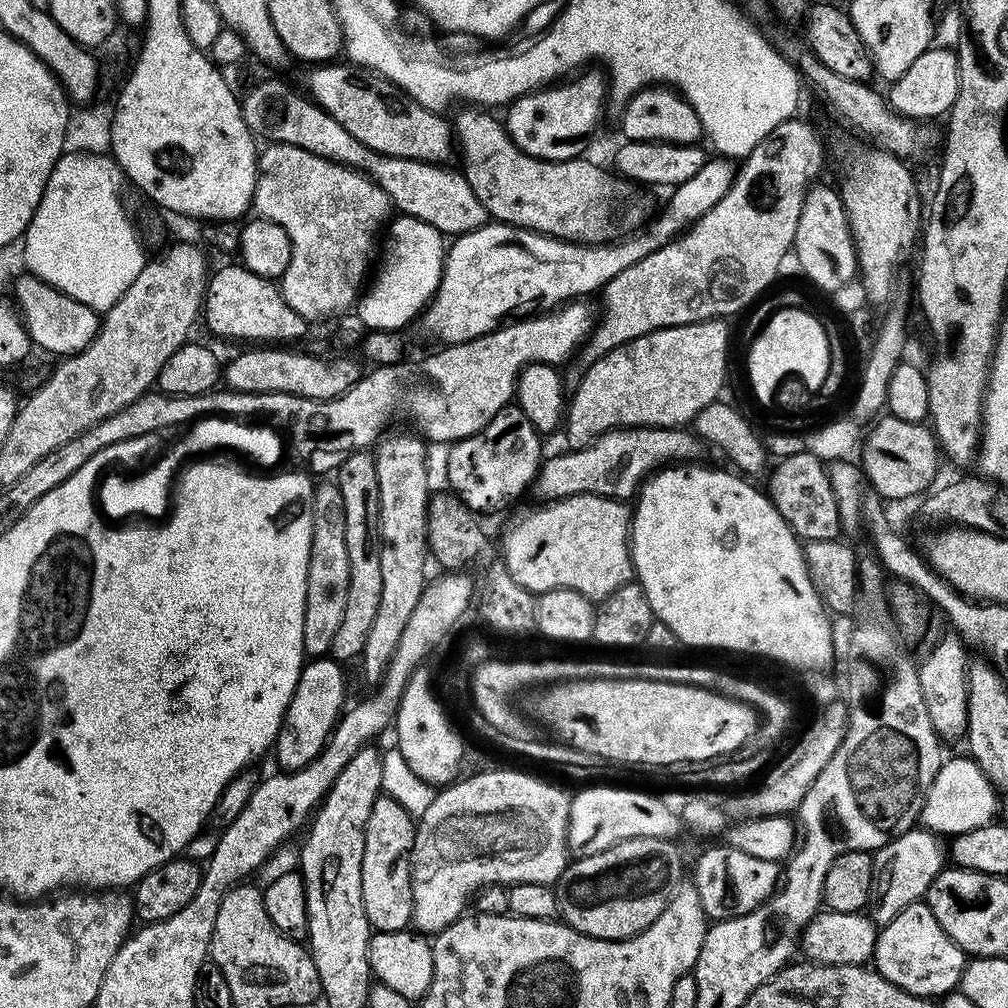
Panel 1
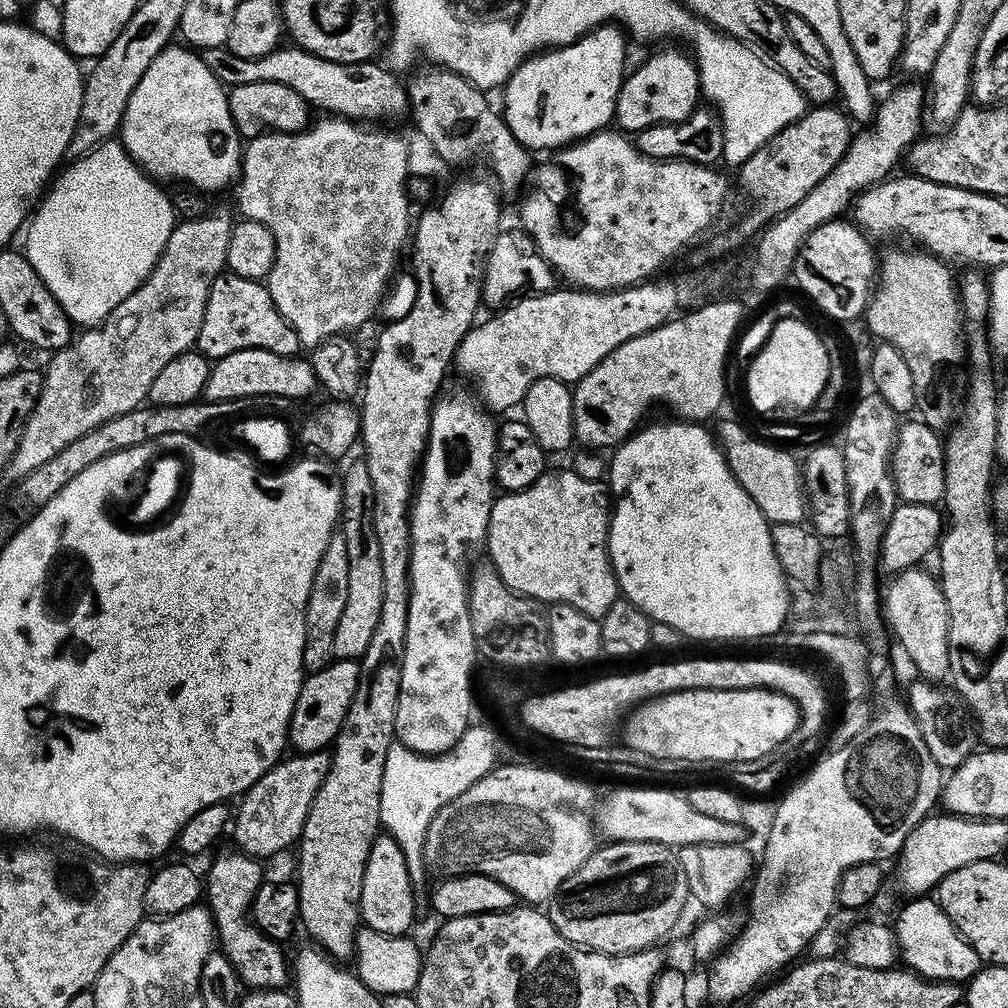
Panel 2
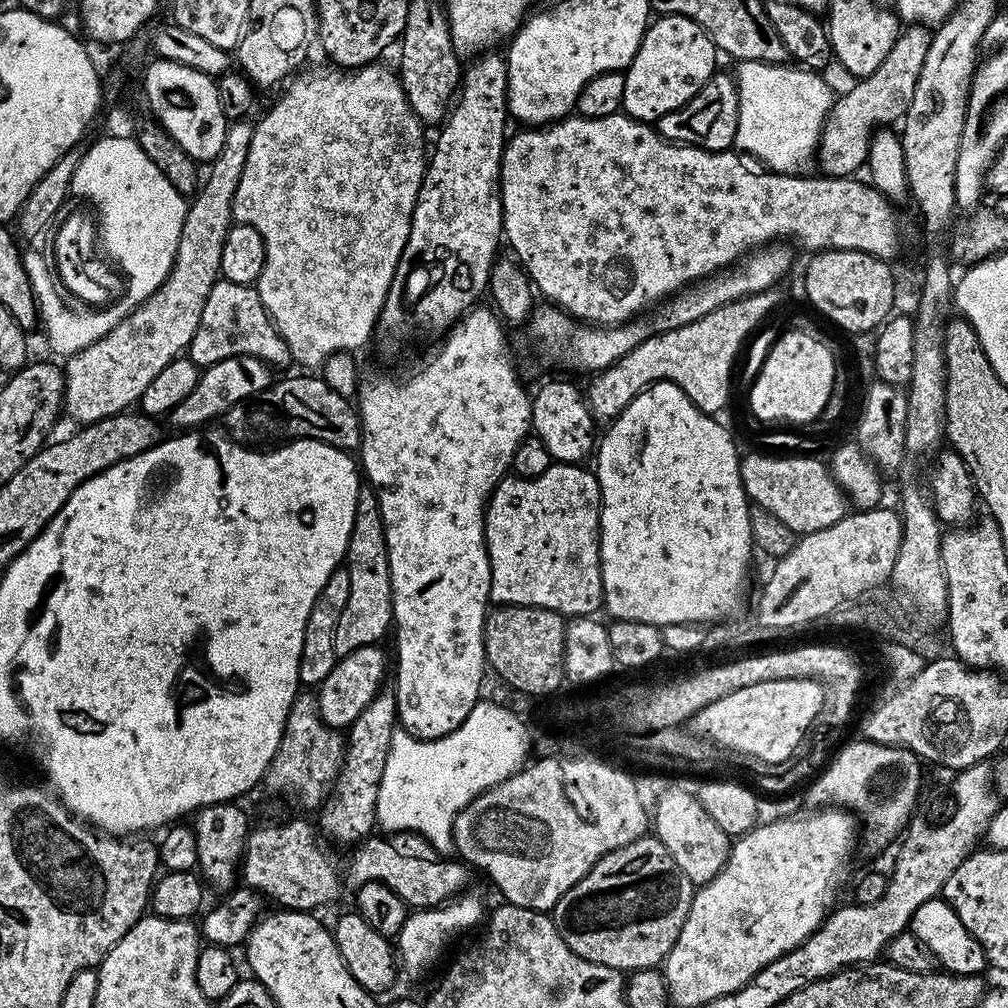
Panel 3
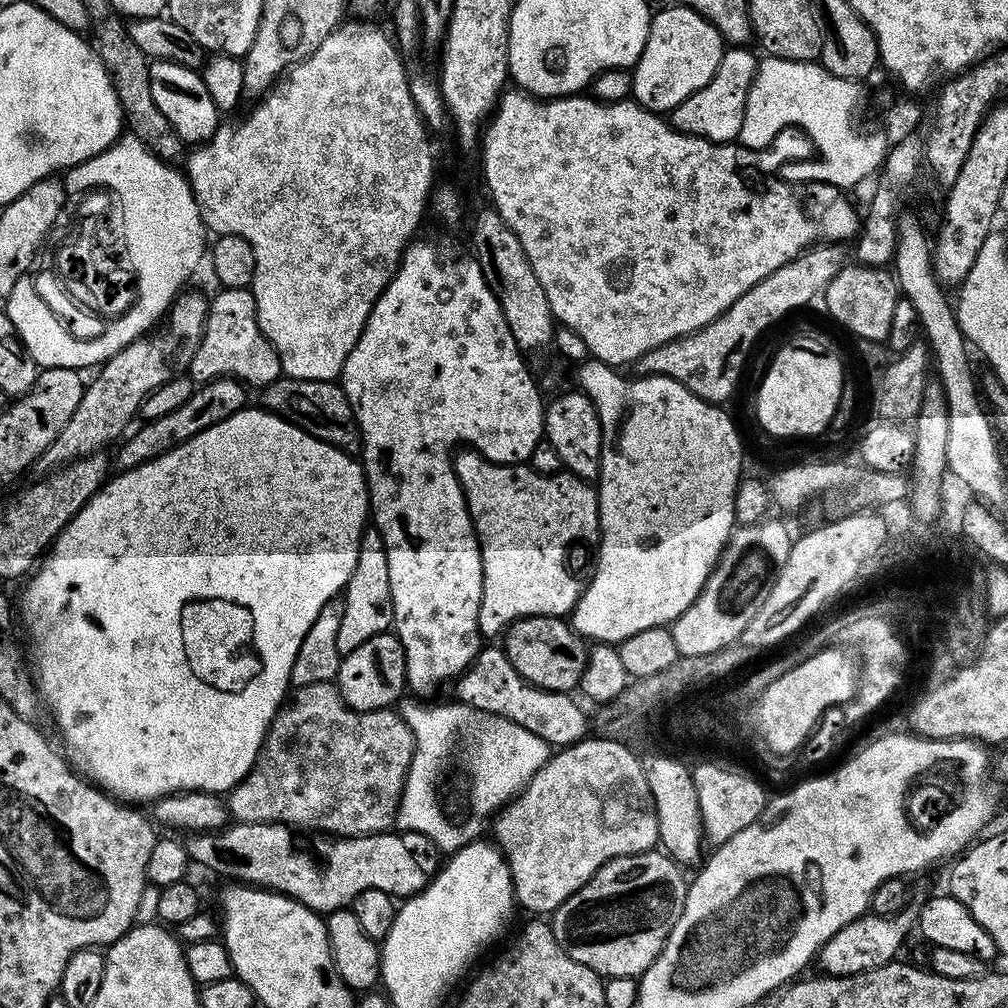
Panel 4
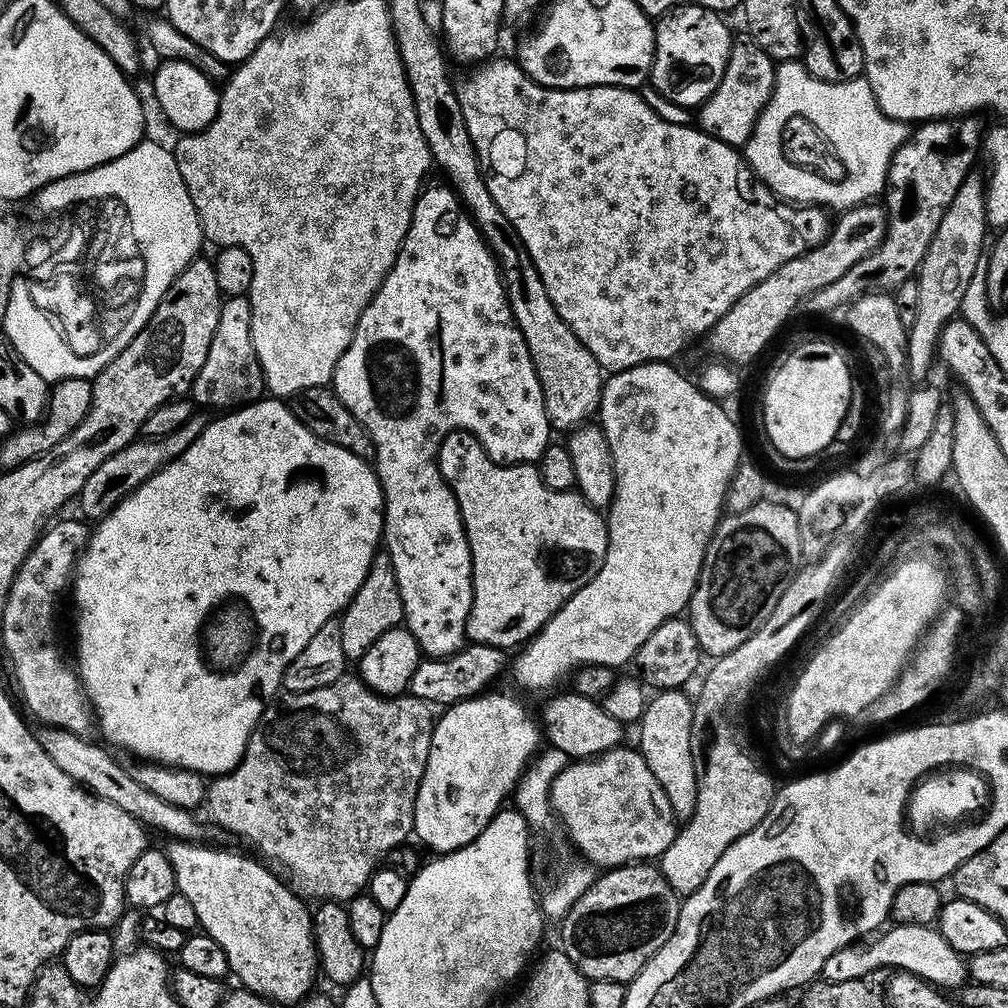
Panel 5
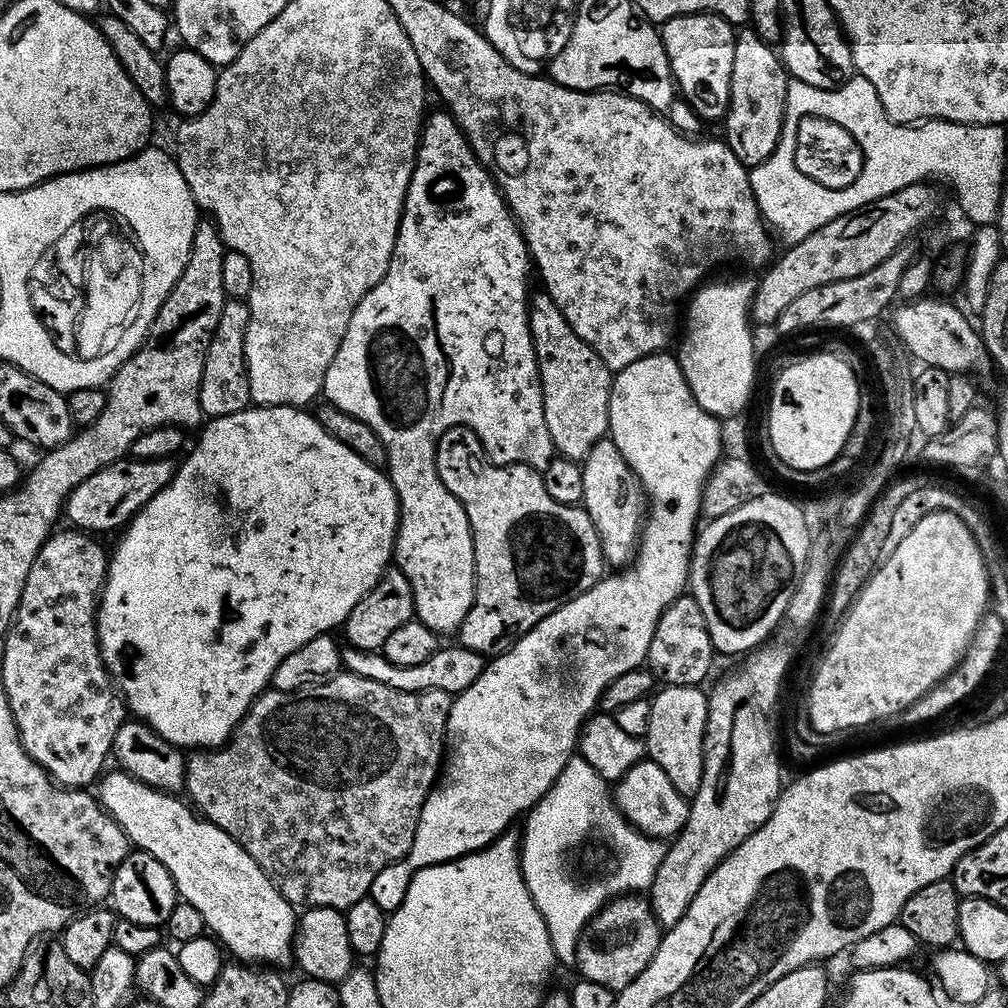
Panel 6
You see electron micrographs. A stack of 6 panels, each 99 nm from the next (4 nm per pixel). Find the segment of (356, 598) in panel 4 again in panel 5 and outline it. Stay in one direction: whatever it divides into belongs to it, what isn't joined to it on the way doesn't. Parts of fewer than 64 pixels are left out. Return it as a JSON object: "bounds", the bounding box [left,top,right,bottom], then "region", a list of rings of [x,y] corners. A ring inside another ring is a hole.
{"bounds":[339,550,404,662],"region":[[[380,550],[374,559],[362,586],[354,594],[354,598],[344,607],[339,617],[340,629],[342,630],[342,654],[345,661],[358,662],[386,630],[398,628],[404,622],[404,603],[402,594],[398,590],[398,578],[394,574],[392,559],[387,551]]]}

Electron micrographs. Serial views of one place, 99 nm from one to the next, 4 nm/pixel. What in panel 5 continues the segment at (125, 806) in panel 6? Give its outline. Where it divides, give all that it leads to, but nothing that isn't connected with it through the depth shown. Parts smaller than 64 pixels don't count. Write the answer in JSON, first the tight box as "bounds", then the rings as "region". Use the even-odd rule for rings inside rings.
{"bounds":[166,840,318,1006],"region":[[[183,840],[171,841],[167,845],[166,853],[176,876],[175,891],[190,898],[194,911],[198,913],[199,927],[210,938],[214,938],[214,942],[218,942],[222,950],[226,950],[231,975],[236,975],[247,991],[264,996],[278,1006],[299,1005],[300,1001],[313,991],[312,983],[316,980],[316,972],[318,976],[316,939],[312,936],[313,913],[309,905],[297,896],[271,867],[265,866],[259,859],[251,860],[240,852],[227,852],[220,847],[224,846],[209,846],[204,842]]]}

